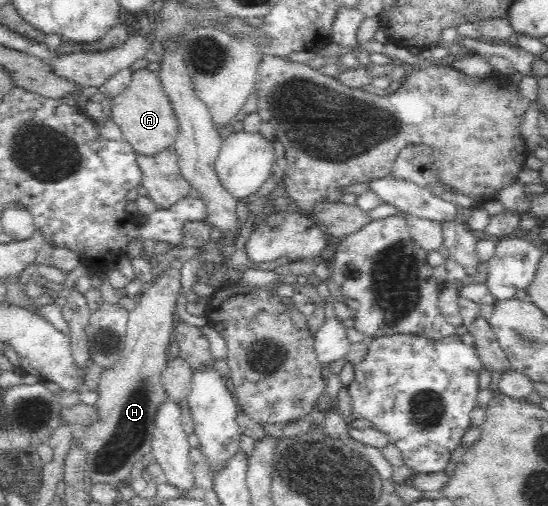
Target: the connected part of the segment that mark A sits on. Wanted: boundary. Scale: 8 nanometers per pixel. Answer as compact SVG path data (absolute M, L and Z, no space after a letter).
M147 68L132 72L130 85L111 99L112 120L123 131L123 139L135 152L153 156L172 146L180 132L176 113L170 98L166 95L157 72Z

